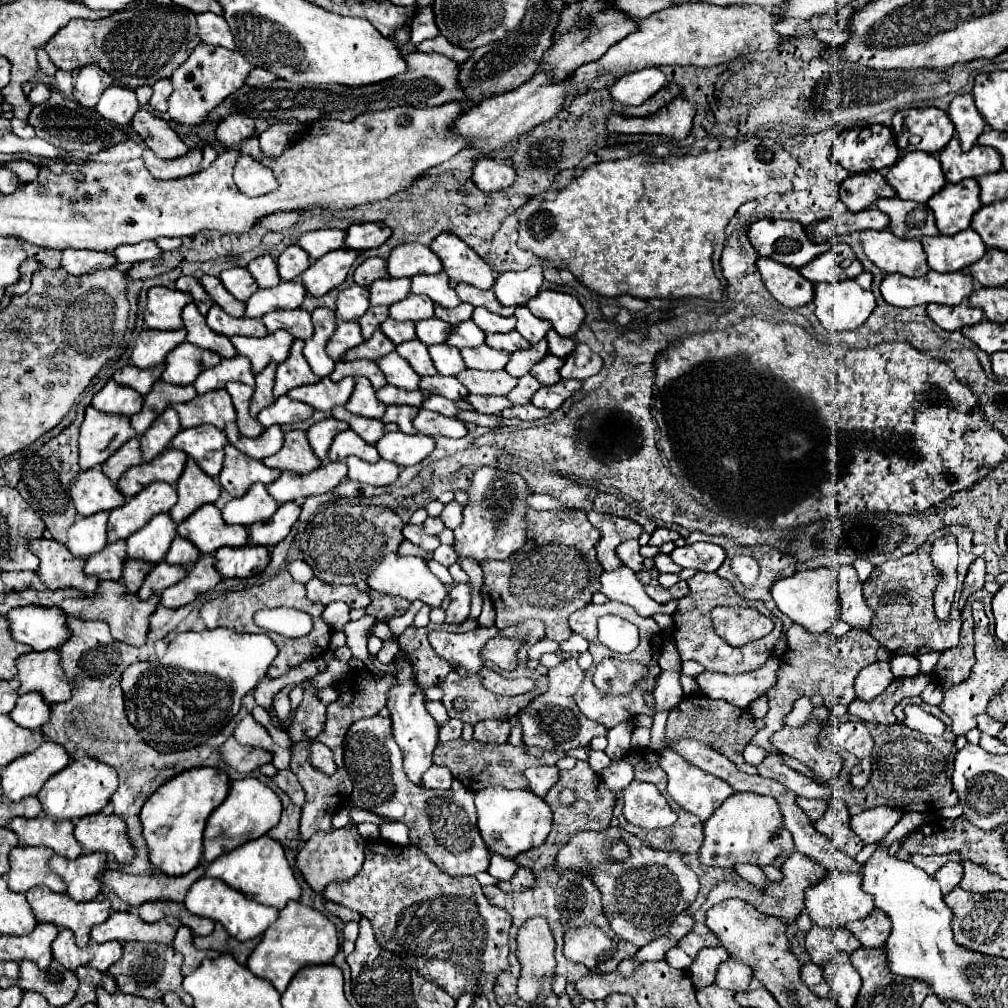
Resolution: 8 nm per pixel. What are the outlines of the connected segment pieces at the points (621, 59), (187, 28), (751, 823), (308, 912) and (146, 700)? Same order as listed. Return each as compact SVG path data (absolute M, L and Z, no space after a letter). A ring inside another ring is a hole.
M687 3L663 9L647 19L641 19L639 31L615 43L607 55L595 63L579 67L569 79L575 91L599 91L629 71L663 65L721 65L751 51L771 51L781 43L781 35L773 31L777 19L771 19L763 7L717 7L707 3Z
M141 3L133 9L115 11L105 19L73 19L61 31L57 31L43 49L57 69L75 71L83 65L97 63L107 71L117 85L137 89L141 85L151 85L157 79L171 77L171 71L179 67L191 55L191 51L201 43L197 37L195 15L177 5L157 5Z
M733 793L723 807L719 807L703 825L703 847L699 849L699 861L709 867L733 869L737 863L755 863L759 867L781 867L791 855L793 839L783 827L779 805L771 797L753 793Z
M291 901L279 911L279 919L271 923L269 931L263 935L261 943L251 953L247 967L261 979L269 981L279 993L283 993L295 973L309 965L327 965L339 951L339 937L335 925L319 911Z
M221 627L201 633L179 633L169 643L165 657L153 663L133 663L123 671L125 715L155 751L193 749L217 735L237 715L243 695L265 677L275 655L277 647L265 633L251 635Z

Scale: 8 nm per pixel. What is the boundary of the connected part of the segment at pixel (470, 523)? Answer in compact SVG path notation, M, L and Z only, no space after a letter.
M481 467L473 473L467 489L467 505L463 507L463 523L455 529L453 549L459 559L475 559L483 563L487 559L507 559L511 553L527 543L527 497L531 489L519 473L503 469Z

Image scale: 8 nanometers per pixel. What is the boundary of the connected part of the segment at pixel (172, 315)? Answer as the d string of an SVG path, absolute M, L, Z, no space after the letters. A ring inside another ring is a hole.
M151 287L145 309L145 325L149 329L159 329L159 331L181 329L183 327L181 311L191 301L193 301L191 295L183 291L167 287Z

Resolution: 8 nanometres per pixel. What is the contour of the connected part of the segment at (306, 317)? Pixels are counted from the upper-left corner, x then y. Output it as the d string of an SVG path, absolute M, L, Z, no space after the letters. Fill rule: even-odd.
M295 309L295 311L273 311L263 315L263 323L269 333L285 329L289 331L295 339L309 339L313 335L313 323L311 315L305 309Z

